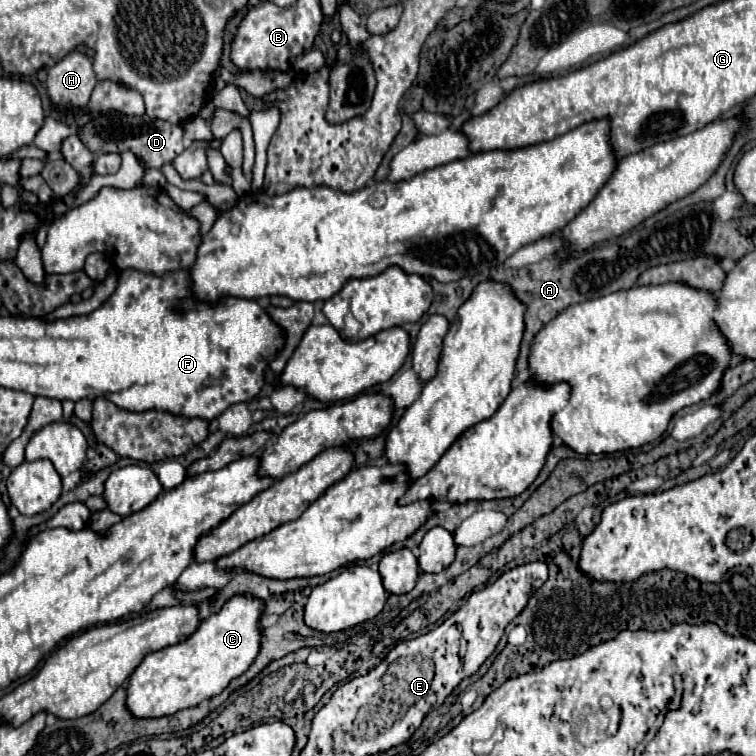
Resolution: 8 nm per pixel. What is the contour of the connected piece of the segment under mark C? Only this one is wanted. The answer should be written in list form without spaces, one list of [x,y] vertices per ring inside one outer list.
[[[233,596],[219,614],[205,618],[189,640],[147,654],[129,678],[127,708],[131,714],[137,718],[163,718],[221,694],[233,678],[241,676],[253,664],[259,654],[261,612],[261,600]]]

